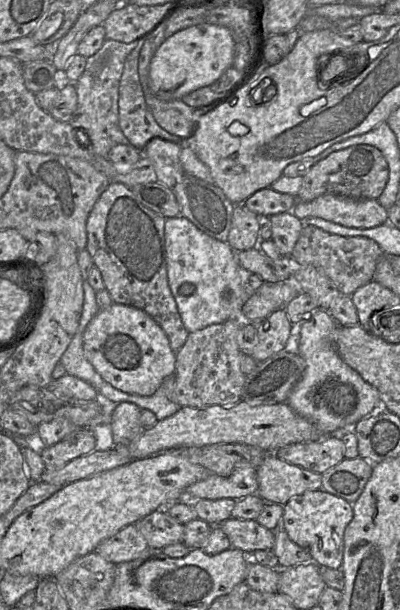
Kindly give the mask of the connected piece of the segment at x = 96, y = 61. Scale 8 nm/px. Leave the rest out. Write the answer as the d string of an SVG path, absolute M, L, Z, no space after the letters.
M105 39L102 47L87 58L85 70L75 82L78 104L69 123L76 129L84 128L90 136L92 150L104 157L117 144L131 144L119 127L119 82L125 60L137 43L138 40L123 43Z

